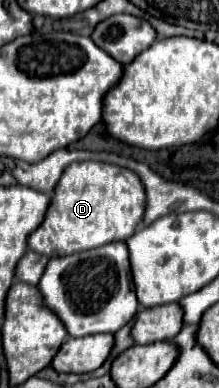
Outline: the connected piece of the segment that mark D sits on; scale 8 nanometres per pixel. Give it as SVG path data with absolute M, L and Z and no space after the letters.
M83 161L83 163L71 163L59 181L59 187L55 187L55 197L51 199L51 207L45 215L45 221L33 235L29 235L29 249L35 253L43 253L47 257L53 257L53 253L65 253L73 255L79 251L95 249L113 241L127 241L143 223L147 207L147 195L143 181L139 181L139 175L135 171L129 171L119 165L111 163L99 163L99 161Z

